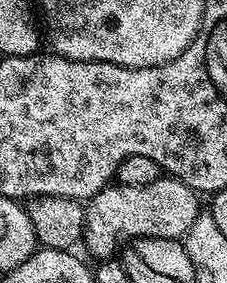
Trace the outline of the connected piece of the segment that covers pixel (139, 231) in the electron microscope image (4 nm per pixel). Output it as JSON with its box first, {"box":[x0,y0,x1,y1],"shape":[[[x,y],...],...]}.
{"box":[82,175,201,262],"shape":[[[160,175],[157,183],[149,183],[146,187],[125,187],[112,183],[86,202],[82,248],[87,248],[95,256],[94,260],[101,262],[114,258],[127,242],[134,241],[136,237],[179,241],[201,212],[197,200],[195,190],[170,175]]]}

